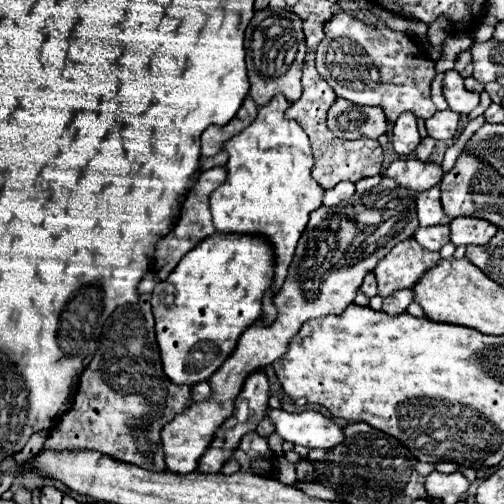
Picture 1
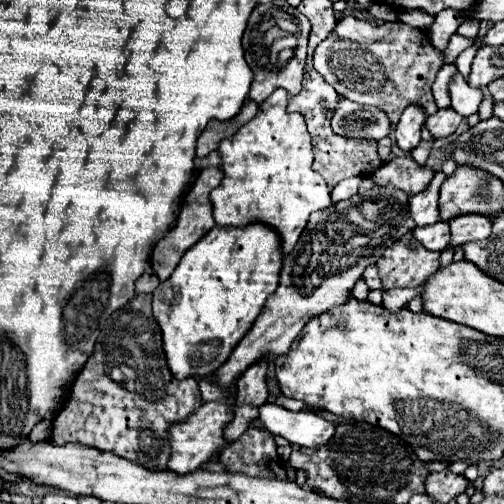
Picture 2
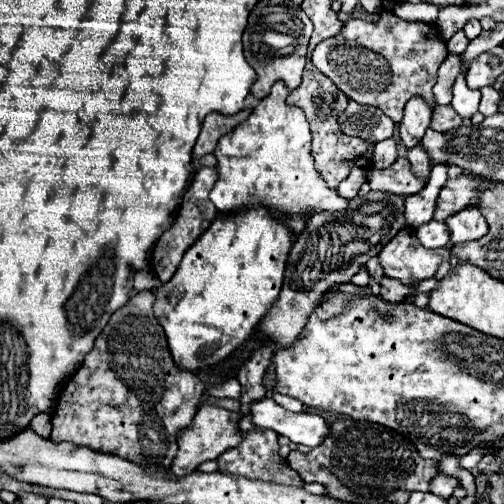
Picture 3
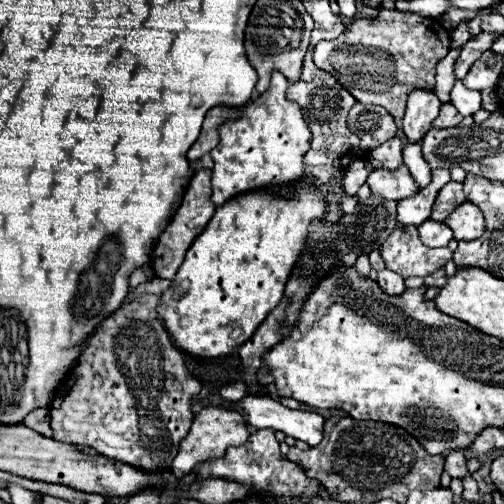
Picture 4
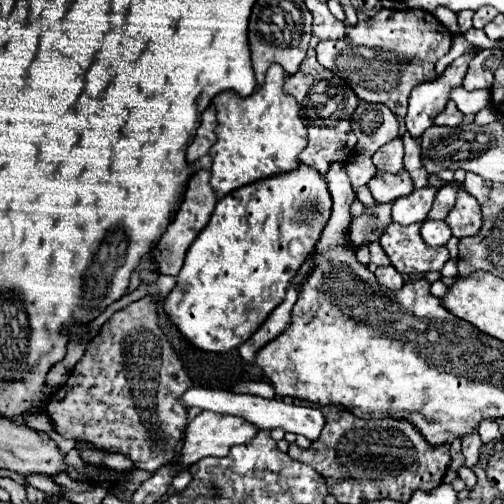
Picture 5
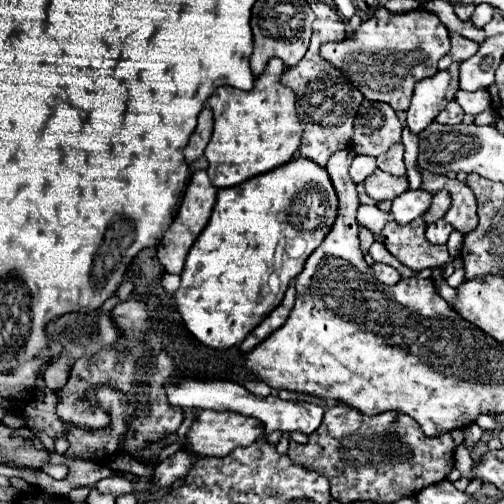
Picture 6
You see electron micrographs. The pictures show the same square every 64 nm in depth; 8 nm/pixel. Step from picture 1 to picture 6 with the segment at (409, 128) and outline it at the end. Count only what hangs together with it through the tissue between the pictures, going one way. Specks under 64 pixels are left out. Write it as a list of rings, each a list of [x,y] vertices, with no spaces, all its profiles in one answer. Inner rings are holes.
[[[452,64],[452,68],[438,72],[432,78],[424,78],[420,80],[420,84],[416,84],[410,108],[406,112],[410,132],[422,132],[438,116],[438,112],[442,112],[442,108],[456,96],[458,66],[460,64]]]

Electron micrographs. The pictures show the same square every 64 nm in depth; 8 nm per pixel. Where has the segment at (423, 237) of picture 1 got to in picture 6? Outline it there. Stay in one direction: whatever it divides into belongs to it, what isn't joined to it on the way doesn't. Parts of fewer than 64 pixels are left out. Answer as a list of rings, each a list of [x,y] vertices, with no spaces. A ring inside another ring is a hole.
[[[438,220],[438,222],[434,222],[434,224],[428,224],[428,228],[426,228],[426,238],[428,238],[432,244],[446,244],[452,230],[454,230],[454,228],[452,228],[446,220]]]

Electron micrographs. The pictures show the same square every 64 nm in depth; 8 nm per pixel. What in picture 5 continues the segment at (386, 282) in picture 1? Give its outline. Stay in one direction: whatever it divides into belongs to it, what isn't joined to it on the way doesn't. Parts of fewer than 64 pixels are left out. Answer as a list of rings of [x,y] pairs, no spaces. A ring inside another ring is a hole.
[[[390,222],[380,236],[380,244],[392,260],[392,266],[396,266],[396,270],[402,274],[424,274],[430,270],[442,270],[448,260],[446,246],[432,248],[422,240],[420,222],[406,228]]]

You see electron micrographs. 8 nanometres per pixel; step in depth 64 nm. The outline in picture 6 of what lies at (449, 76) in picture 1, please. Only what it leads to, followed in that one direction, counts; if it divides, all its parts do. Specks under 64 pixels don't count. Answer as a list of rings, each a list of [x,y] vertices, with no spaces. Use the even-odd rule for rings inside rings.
[[[458,90],[456,100],[462,106],[462,110],[466,114],[472,114],[472,116],[476,116],[476,114],[484,112],[486,108],[490,108],[488,90],[480,90],[480,92],[462,92],[462,90]]]

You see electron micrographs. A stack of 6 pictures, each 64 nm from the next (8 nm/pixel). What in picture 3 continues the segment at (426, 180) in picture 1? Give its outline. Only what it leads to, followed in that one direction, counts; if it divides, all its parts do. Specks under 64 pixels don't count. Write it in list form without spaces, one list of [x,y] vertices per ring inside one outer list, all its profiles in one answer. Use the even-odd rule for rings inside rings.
[[[398,158],[390,168],[368,170],[368,184],[372,190],[396,194],[396,196],[410,196],[420,192],[426,182],[412,174],[406,158]]]

